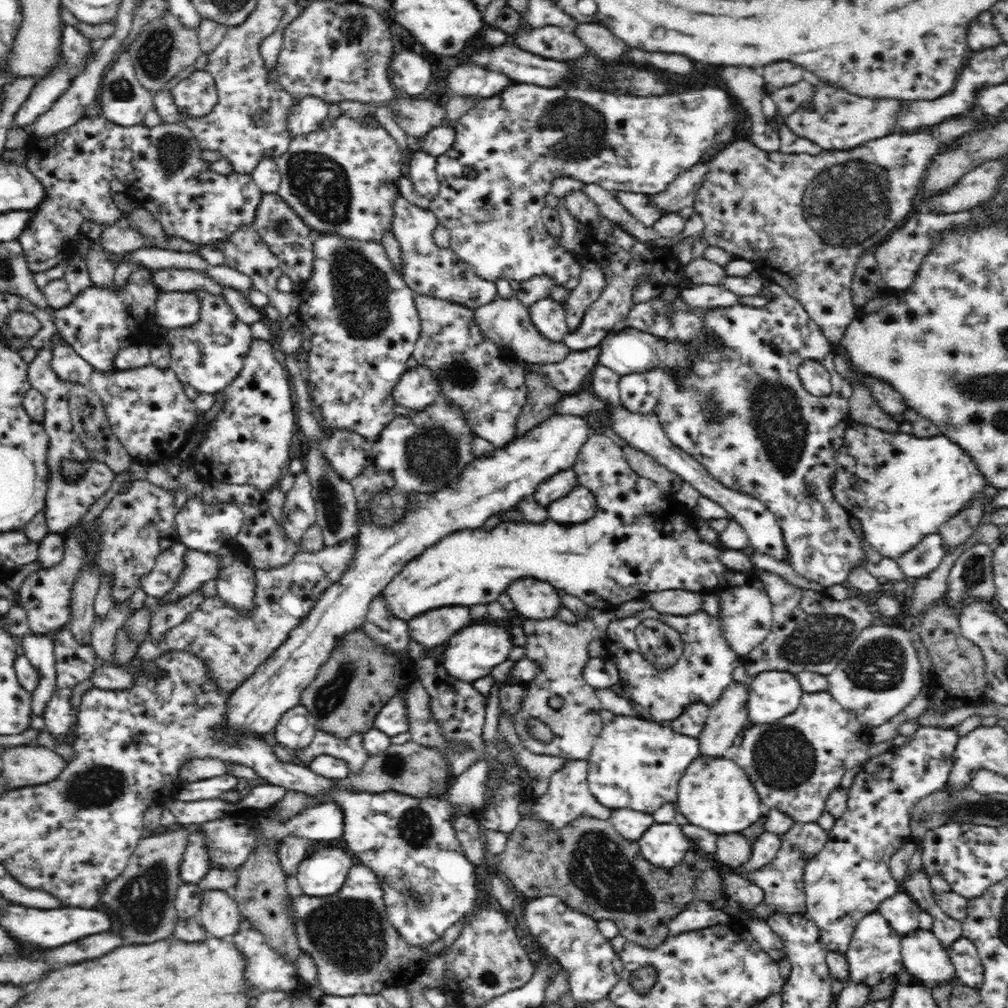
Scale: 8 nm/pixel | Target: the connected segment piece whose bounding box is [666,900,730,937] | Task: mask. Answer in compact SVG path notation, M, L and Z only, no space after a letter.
M693 901L668 924L668 936L678 936L683 932L722 925L730 921L726 913L714 909L714 904Z

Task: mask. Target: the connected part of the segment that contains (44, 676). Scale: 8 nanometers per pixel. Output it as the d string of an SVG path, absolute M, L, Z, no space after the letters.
M30 632L20 639L22 652L29 661L38 669L40 678L38 686L31 693L32 713L43 716L45 703L56 690L55 652L52 635L34 634Z

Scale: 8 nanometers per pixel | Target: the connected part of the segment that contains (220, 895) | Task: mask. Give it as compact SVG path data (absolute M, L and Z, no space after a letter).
M204 890L202 899L194 921L202 925L210 936L223 940L238 932L243 919L229 892Z

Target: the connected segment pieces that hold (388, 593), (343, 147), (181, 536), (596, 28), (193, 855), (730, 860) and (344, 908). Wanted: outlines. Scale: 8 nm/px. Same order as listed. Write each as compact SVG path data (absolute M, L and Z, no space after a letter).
M594 432L588 441L580 447L576 460L573 463L573 469L577 476L577 484L586 487L596 498L596 516L590 521L584 522L582 525L561 525L554 522L552 519L546 522L512 522L509 519L503 519L492 530L480 528L476 530L463 530L462 532L448 534L442 541L438 542L430 549L426 549L419 557L408 562L408 564L386 585L386 588L381 592L382 600L385 601L385 608L389 610L390 616L394 616L397 620L408 621L414 620L420 614L430 613L431 610L442 607L451 606L472 606L473 604L487 604L497 600L500 594L504 593L508 582L512 582L512 578L522 578L531 576L532 578L540 579L550 583L556 589L564 589L566 593L578 597L582 602L585 602L588 607L596 607L599 609L615 609L618 605L638 598L645 598L649 592L662 592L662 590L684 589L692 592L707 592L713 591L721 581L722 575L728 571L720 561L719 554L723 548L716 547L716 544L704 542L697 533L696 512L688 510L685 506L678 503L673 494L668 494L656 488L655 478L648 478L636 474L632 467L625 459L624 451L618 447L610 438L603 434Z
M351 115L338 116L328 128L296 135L288 150L275 162L281 174L277 193L303 218L313 236L320 232L335 232L345 239L374 239L381 242L382 235L391 229L395 198L400 196L398 183L405 155L395 138L378 124L376 118L366 116L362 120L354 120Z
M202 496L188 498L184 507L175 516L178 542L184 543L189 549L220 555L220 574L215 578L218 597L242 615L248 615L253 609L256 579L253 573L255 567L246 558L242 558L241 547L235 540L242 528L243 520L244 513L240 508L227 503L204 503Z
M578 23L572 32L592 55L608 64L618 62L616 58L622 58L626 50L626 43L605 26Z
M190 833L184 858L180 864L180 879L182 883L200 883L200 880L210 872L209 861L206 860L206 850L203 848L201 834Z
M740 831L717 835L717 852L713 858L721 861L726 869L735 870L748 864L750 856L751 842Z
M356 864L348 872L348 878L336 894L330 896L296 896L291 898L294 904L296 930L299 933L300 950L316 950L315 961L319 965L318 986L324 995L337 997L354 996L355 994L378 994L388 988L410 985L423 964L443 949L443 940L438 938L426 950L419 946L410 946L393 928L385 917L382 890L376 875L364 865Z

